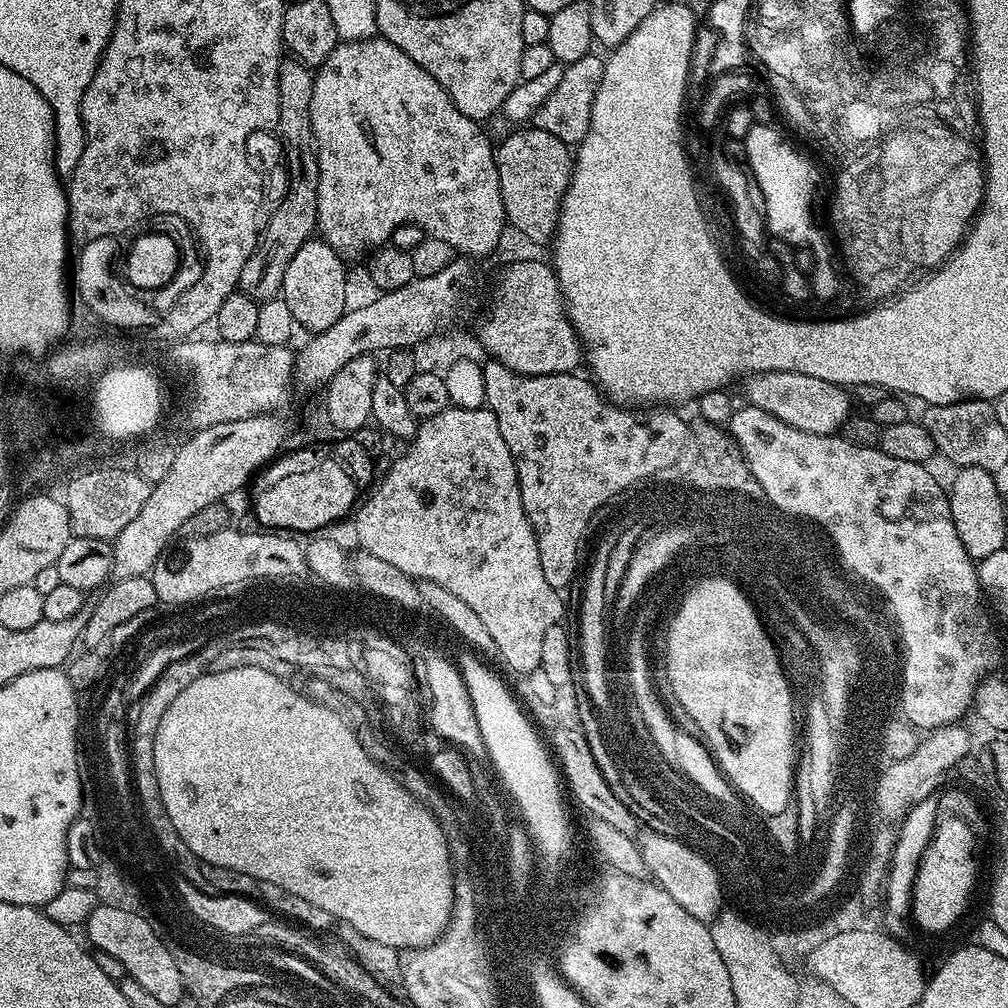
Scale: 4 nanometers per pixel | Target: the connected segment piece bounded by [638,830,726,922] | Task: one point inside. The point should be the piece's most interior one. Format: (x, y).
(689, 876)

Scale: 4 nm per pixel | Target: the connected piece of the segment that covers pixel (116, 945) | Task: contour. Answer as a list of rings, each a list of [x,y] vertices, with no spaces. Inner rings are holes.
[[[97,903],[86,923],[87,943],[98,951],[105,951],[125,966],[125,974],[134,978],[148,993],[154,994],[158,1002],[176,1006],[180,999],[185,999],[186,989],[182,974],[178,974],[178,962],[170,956],[170,951],[163,945],[162,939],[154,932],[154,927],[131,908],[119,908],[109,904]],[[92,943],[92,944],[91,944]]]

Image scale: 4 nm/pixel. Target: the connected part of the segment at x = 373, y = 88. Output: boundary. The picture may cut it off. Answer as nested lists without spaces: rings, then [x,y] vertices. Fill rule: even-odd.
[[[373,38],[370,40],[346,40],[337,43],[336,49],[330,54],[330,58],[326,58],[326,62],[322,62],[320,67],[315,69],[314,75],[314,98],[310,98],[310,122],[312,123],[312,133],[314,134],[314,142],[316,143],[316,157],[318,158],[318,214],[316,215],[316,227],[322,239],[336,249],[341,257],[360,256],[371,253],[373,250],[387,245],[392,239],[394,230],[403,224],[416,224],[424,231],[425,237],[441,240],[448,248],[453,248],[453,253],[459,254],[464,258],[477,258],[476,256],[488,256],[500,244],[500,239],[504,236],[504,228],[506,229],[506,221],[504,219],[504,207],[502,206],[502,190],[498,182],[498,166],[496,165],[496,153],[494,151],[493,141],[488,141],[488,136],[483,132],[481,125],[475,120],[466,118],[466,114],[462,114],[462,110],[458,110],[458,106],[454,106],[454,102],[446,94],[446,90],[442,90],[442,86],[433,76],[426,70],[422,70],[422,66],[418,62],[414,62],[414,58],[410,58],[402,50],[398,50],[398,46],[394,46],[389,40],[383,38]]]

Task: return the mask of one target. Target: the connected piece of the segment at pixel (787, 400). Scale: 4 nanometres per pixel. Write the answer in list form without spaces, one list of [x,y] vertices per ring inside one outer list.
[[[774,370],[773,372],[755,372],[743,381],[744,396],[749,405],[758,410],[766,410],[766,414],[774,414],[782,422],[794,426],[798,430],[806,430],[810,434],[831,436],[839,433],[843,424],[853,411],[852,400],[848,397],[847,387],[831,384],[822,378],[810,378],[810,374],[794,374],[790,370]]]

